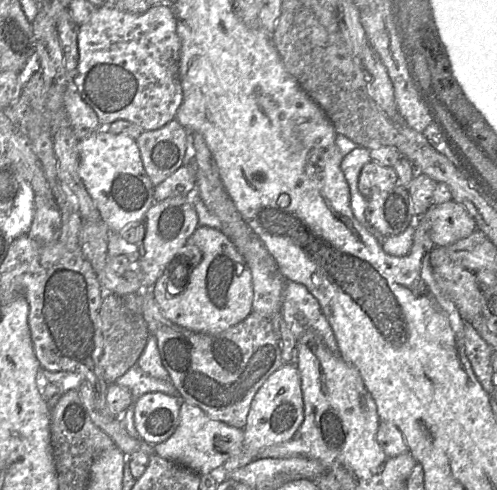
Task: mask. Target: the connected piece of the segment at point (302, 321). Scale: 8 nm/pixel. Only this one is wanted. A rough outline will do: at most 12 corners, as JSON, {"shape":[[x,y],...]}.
{"shape":[[285,281],[282,315],[296,339],[312,329],[332,353],[336,338],[304,285]]}

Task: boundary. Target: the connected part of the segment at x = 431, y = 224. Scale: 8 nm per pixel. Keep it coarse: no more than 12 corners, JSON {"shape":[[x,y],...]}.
{"shape":[[454,200],[432,205],[421,217],[436,247],[476,229]]}

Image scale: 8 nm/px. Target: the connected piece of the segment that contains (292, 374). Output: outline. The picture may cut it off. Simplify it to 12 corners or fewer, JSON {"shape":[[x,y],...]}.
{"shape":[[282,365],[255,394],[243,450],[219,473],[290,440],[304,420],[297,367]]}

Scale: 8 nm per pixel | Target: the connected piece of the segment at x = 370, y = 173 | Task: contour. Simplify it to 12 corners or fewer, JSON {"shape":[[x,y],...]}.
{"shape":[[370,161],[360,171],[358,190],[369,199],[397,185],[393,167]]}

